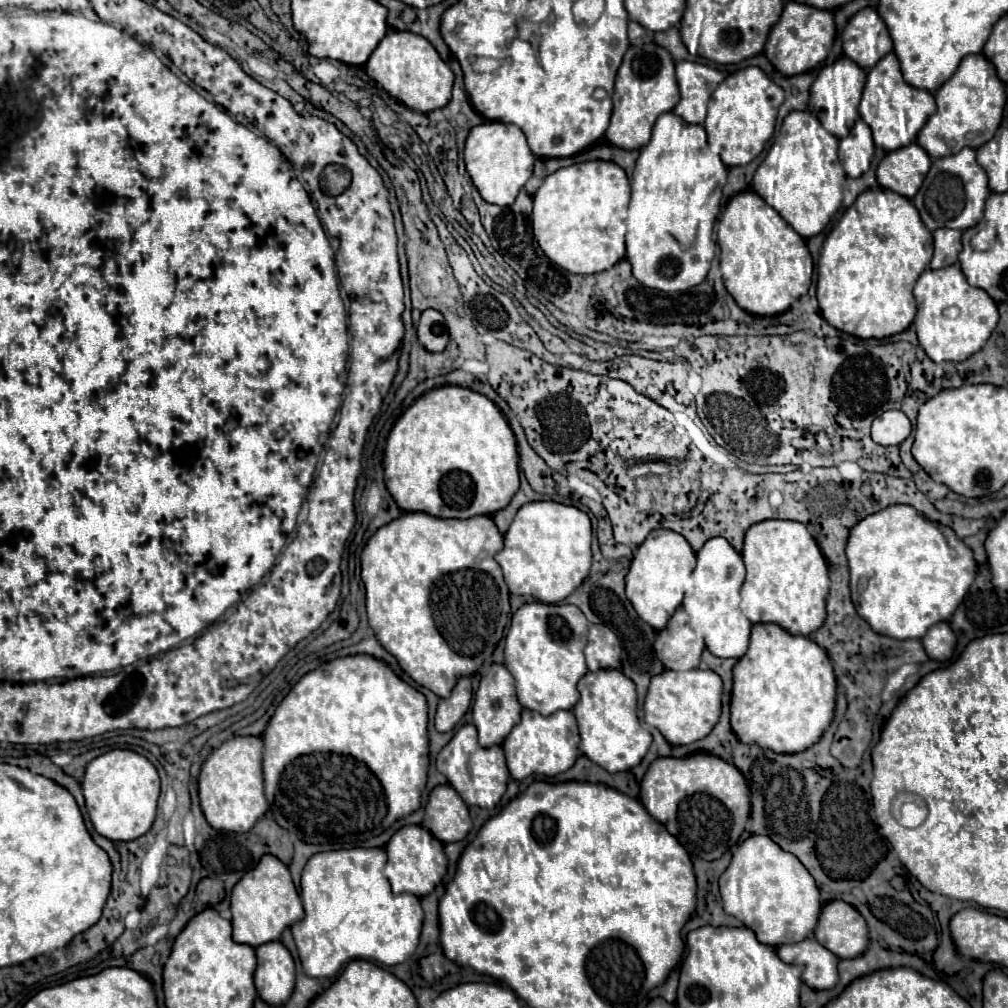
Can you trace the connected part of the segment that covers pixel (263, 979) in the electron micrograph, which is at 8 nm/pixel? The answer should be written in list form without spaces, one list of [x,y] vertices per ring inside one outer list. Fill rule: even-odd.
[[[269,941],[257,949],[257,971],[255,987],[263,1001],[269,1005],[283,1005],[293,993],[295,963],[291,953],[281,941]]]

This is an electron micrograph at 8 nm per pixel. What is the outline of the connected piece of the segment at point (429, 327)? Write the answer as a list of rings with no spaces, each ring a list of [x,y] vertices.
[[[425,309],[419,319],[417,335],[419,335],[419,341],[425,349],[443,351],[449,341],[449,333],[447,333],[447,325],[445,325],[443,315],[435,309]]]

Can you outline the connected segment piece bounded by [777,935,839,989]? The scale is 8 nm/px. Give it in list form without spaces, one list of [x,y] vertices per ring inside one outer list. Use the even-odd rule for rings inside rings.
[[[813,935],[799,943],[783,943],[777,947],[777,955],[785,963],[799,965],[803,969],[803,981],[811,989],[831,989],[839,981],[837,977],[837,955],[815,941]]]

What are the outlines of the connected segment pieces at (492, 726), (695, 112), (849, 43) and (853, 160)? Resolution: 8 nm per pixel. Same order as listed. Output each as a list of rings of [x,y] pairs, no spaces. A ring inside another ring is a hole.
[[[493,663],[489,671],[481,677],[479,689],[475,693],[473,701],[473,725],[479,731],[479,743],[489,747],[489,745],[501,745],[501,741],[509,735],[509,729],[517,725],[521,717],[521,705],[515,695],[515,685],[513,685],[513,675],[509,669],[501,663]]]
[[[677,61],[675,71],[681,91],[681,101],[675,105],[673,111],[685,121],[701,125],[705,121],[709,97],[725,77],[721,71],[713,67],[691,61]]]
[[[871,7],[857,11],[843,29],[843,53],[857,61],[863,69],[871,69],[885,53],[893,49],[893,41],[879,13]]]
[[[861,119],[855,121],[847,137],[839,139],[839,161],[849,177],[859,177],[869,169],[873,151],[875,145],[873,145],[871,129]]]

